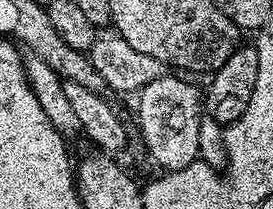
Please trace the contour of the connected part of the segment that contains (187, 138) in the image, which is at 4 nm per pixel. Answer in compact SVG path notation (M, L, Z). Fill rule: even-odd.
M164 75L153 79L137 94L139 100L139 133L143 136L143 143L147 147L147 153L160 165L160 170L174 171L189 167L199 156L198 151L198 125L201 118L201 89L182 81L179 77Z

